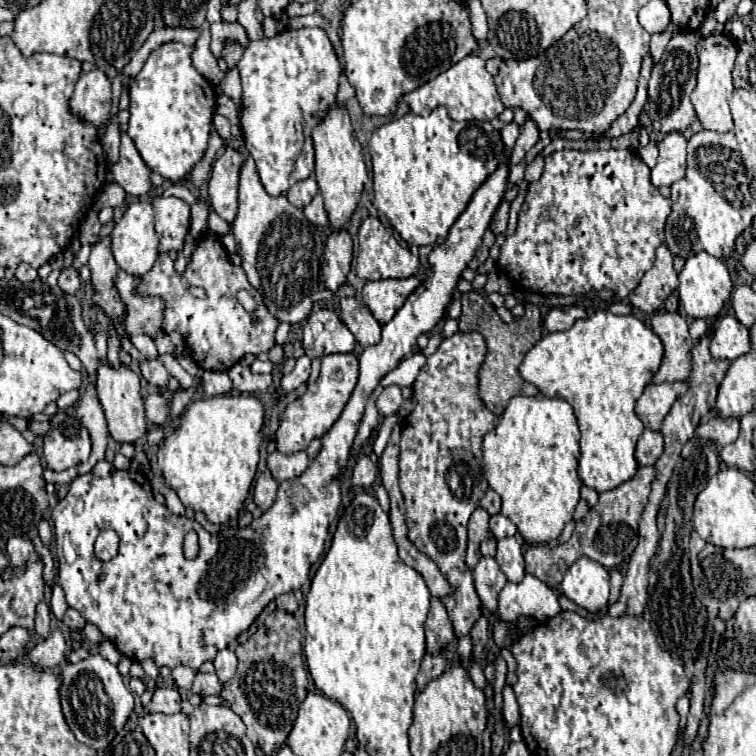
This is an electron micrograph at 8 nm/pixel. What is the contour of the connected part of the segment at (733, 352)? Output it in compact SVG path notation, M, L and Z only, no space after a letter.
M736 316L722 318L712 336L710 352L718 360L736 360L750 352L750 330L740 324Z

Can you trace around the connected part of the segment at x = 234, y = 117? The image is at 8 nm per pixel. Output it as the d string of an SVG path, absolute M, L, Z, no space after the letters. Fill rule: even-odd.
M218 96L218 102L216 102L216 112L226 116L232 124L232 136L240 138L242 136L242 130L240 130L240 108L228 98L228 96Z

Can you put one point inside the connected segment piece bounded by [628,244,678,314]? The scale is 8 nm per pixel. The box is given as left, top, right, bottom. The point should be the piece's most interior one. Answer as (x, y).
(660, 281)

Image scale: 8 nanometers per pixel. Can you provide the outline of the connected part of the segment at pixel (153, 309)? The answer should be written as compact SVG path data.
M120 270L116 286L122 296L122 300L128 304L128 316L126 316L126 332L128 334L146 334L150 338L156 338L156 334L164 334L162 330L162 318L166 310L166 302L160 296L148 296L140 294L136 286L142 282L142 278L126 274Z

